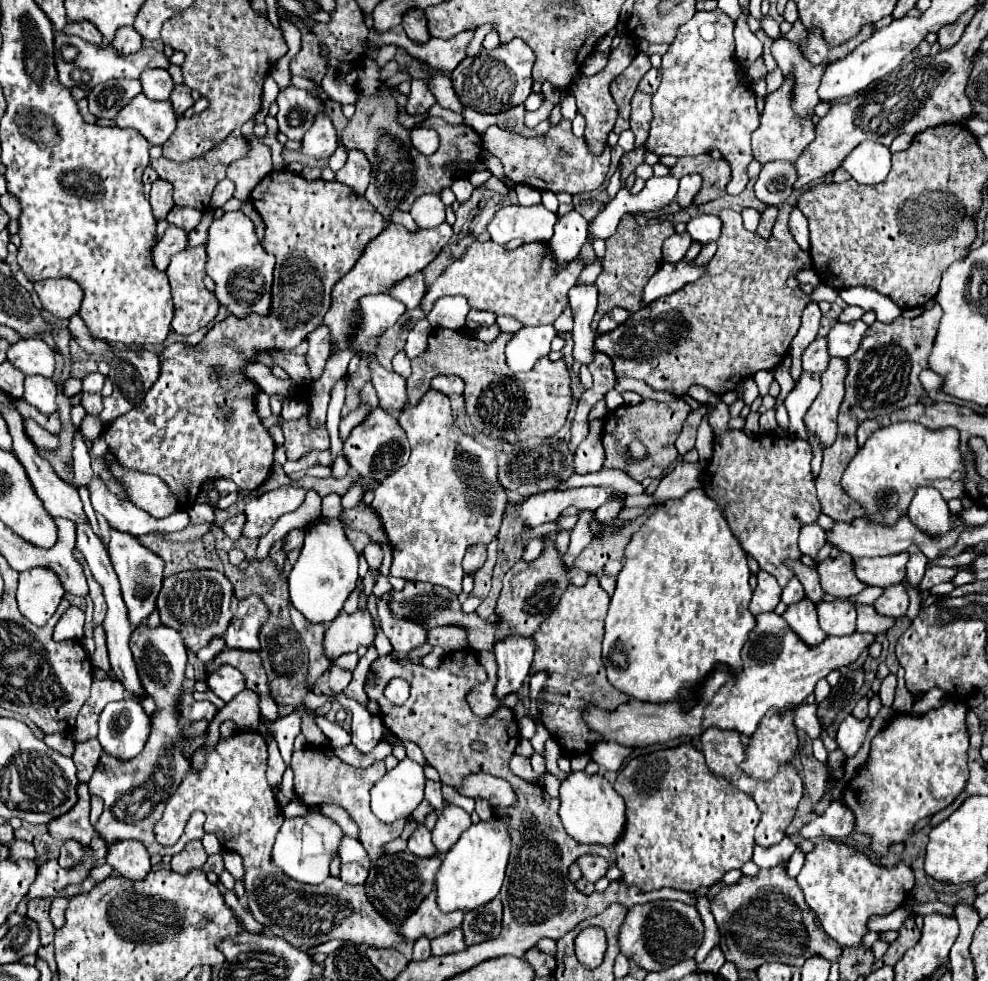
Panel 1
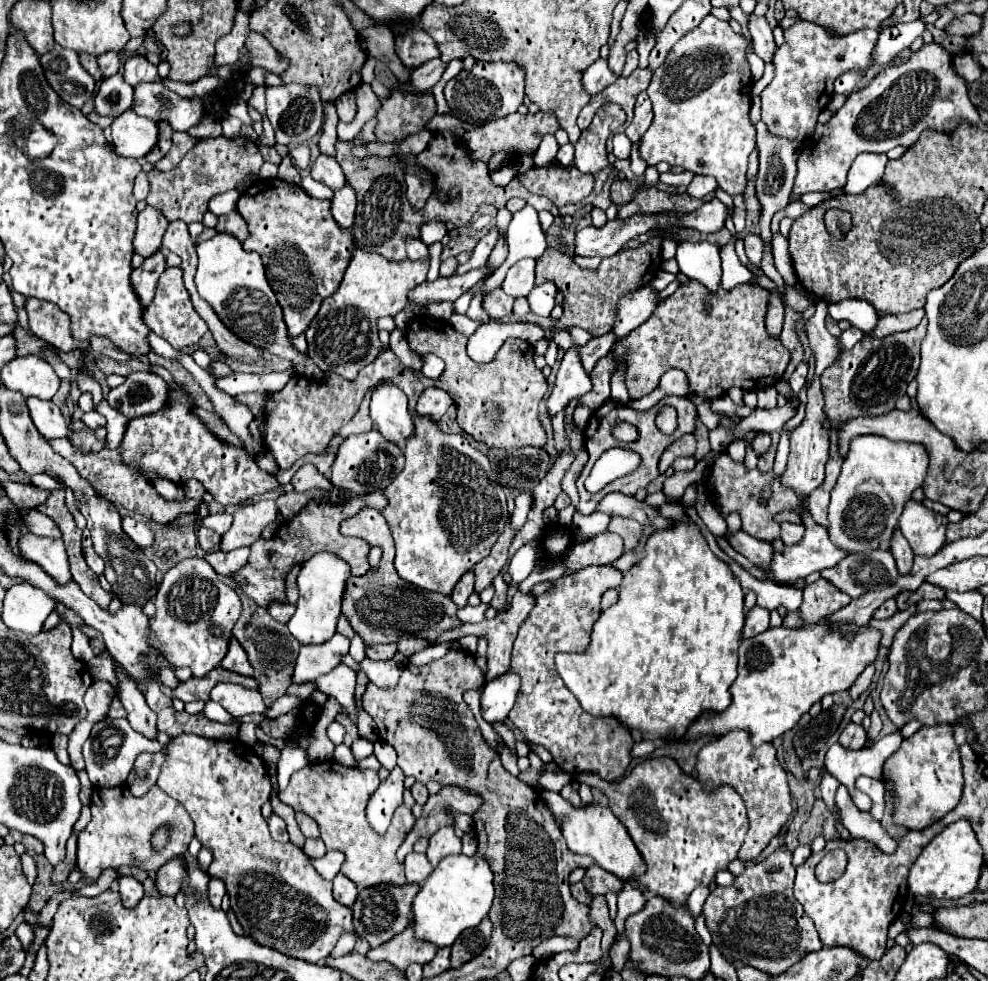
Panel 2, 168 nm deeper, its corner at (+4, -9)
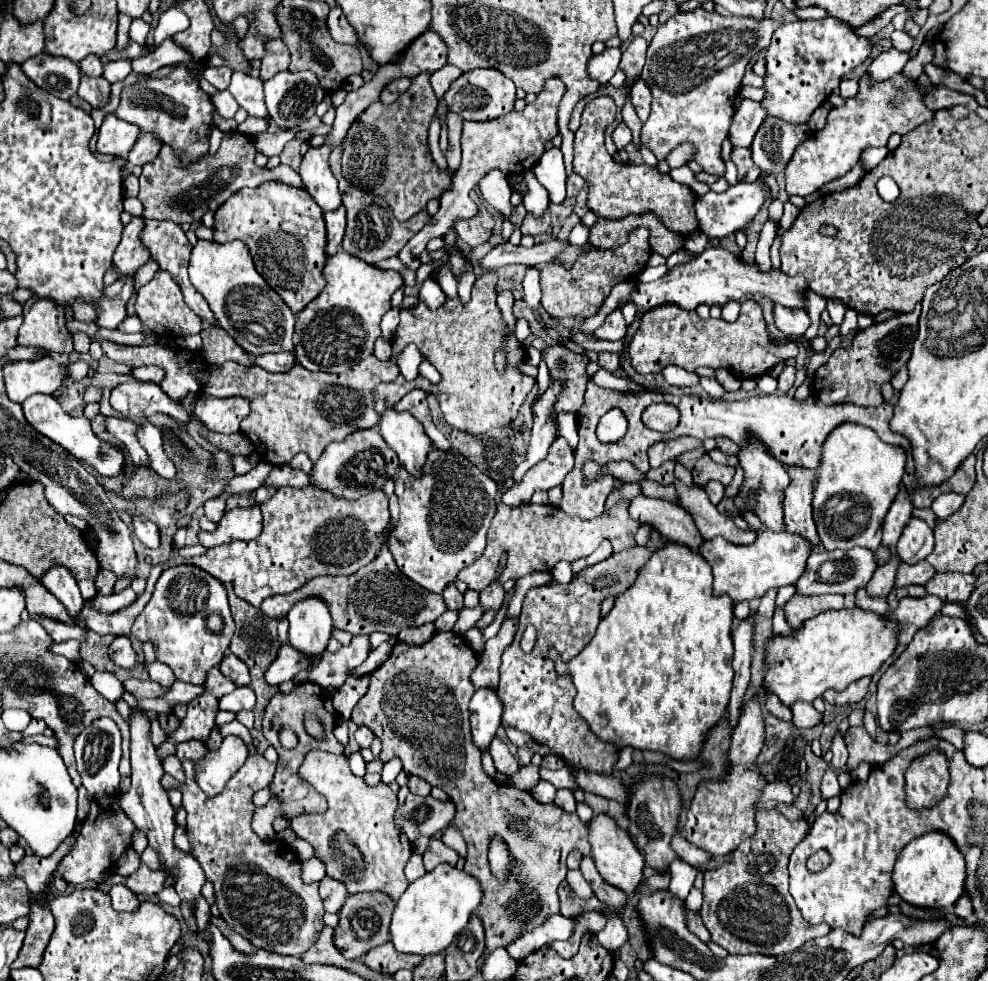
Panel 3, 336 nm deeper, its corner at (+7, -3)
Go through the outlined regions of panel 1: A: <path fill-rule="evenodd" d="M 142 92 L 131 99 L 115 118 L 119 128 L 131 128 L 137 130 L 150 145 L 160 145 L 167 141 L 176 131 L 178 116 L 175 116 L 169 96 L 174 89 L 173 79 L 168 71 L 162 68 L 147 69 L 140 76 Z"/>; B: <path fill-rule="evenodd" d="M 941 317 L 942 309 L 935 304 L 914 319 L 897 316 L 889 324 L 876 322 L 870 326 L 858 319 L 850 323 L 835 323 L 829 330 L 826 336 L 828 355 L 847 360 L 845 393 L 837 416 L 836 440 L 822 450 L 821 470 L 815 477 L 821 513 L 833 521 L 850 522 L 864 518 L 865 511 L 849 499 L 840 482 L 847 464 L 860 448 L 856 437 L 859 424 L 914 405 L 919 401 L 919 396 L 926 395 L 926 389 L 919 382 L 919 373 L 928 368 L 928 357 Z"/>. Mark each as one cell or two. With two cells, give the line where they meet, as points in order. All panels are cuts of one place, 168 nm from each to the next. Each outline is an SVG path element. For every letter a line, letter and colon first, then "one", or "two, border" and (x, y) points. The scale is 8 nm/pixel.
A: two, border (142, 93), (155, 100), (167, 100)
B: two, border (868, 326), (857, 349), (846, 359)

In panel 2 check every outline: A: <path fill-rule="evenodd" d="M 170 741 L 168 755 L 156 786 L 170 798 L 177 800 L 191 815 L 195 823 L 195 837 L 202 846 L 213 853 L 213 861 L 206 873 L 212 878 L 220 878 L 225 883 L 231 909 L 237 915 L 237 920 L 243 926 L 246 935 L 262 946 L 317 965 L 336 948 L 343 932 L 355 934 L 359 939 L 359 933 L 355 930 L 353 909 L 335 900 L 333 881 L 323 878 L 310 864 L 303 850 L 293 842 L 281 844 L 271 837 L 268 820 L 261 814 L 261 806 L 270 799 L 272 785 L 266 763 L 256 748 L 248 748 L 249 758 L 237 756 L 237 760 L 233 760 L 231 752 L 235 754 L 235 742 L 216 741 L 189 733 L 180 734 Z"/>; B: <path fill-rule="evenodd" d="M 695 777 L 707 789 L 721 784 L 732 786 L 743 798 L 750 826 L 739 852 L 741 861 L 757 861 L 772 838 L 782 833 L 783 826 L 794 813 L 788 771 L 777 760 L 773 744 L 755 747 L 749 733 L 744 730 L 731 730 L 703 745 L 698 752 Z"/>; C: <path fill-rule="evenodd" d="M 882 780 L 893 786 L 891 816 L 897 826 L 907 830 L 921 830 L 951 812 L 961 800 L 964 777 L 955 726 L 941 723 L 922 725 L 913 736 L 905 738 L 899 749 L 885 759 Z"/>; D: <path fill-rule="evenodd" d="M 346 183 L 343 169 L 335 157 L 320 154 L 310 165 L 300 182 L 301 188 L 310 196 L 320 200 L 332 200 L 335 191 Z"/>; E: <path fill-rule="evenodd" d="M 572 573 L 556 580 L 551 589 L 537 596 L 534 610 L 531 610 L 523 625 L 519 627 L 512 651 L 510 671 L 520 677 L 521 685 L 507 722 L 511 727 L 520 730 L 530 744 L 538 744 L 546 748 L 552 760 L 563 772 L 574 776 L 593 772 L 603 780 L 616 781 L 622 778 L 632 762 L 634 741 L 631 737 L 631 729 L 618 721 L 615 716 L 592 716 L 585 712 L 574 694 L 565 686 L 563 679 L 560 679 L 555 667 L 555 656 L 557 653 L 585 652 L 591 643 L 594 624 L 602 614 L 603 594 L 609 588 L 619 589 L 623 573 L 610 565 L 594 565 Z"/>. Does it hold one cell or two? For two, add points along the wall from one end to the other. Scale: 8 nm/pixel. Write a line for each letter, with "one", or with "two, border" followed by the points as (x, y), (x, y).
A: one
B: one
C: one
D: two, border (307, 173), (315, 180), (325, 183), (334, 191)
E: one

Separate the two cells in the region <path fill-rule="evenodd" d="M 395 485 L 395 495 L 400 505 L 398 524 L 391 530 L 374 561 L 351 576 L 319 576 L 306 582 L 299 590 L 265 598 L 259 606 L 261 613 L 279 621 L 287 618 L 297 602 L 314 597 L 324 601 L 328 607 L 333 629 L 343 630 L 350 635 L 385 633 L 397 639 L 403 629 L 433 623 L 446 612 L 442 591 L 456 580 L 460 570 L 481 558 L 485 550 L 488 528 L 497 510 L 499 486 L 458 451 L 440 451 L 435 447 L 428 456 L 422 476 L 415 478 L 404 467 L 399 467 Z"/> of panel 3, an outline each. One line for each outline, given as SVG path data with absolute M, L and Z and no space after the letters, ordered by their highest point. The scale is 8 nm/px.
M435 447L428 456L422 476L415 478L404 467L399 467L395 485L400 516L385 545L388 546L399 570L409 580L425 590L442 595L442 591L456 580L460 570L481 558L487 543L488 528L496 514L499 486L458 451L440 451Z
M386 545L380 549L374 561L360 568L356 574L313 578L299 590L265 598L259 610L269 618L279 621L287 618L288 612L297 602L313 597L325 602L333 621L333 629L343 630L350 635L385 633L397 639L403 629L433 623L447 610L442 595L418 586L399 570Z

